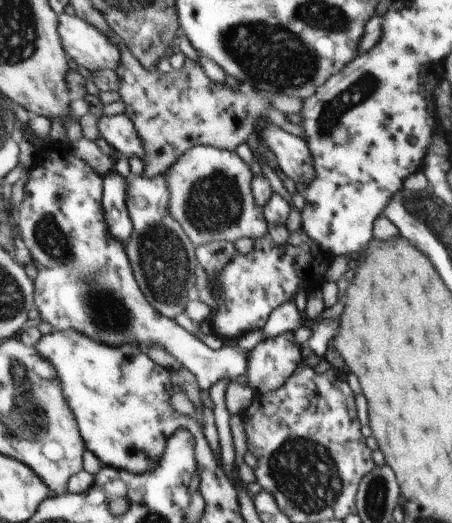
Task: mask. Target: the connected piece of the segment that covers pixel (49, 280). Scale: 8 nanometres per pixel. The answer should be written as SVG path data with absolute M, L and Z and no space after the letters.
M51 148L50 156L46 160L29 170L24 186L24 199L17 208L17 214L24 246L28 248L32 262L38 270L35 281L36 308L42 320L49 323L55 331L76 330L110 345L135 343L145 350L149 344L157 344L193 374L199 391L207 391L215 381L222 378L234 381L237 376L245 375L245 355L233 350L234 347L224 345L217 350L209 349L175 321L159 314L142 295L130 267L125 243L111 234L103 206L104 183L104 177L88 162L75 153L60 154L55 148Z

